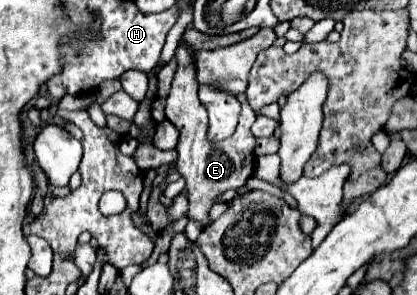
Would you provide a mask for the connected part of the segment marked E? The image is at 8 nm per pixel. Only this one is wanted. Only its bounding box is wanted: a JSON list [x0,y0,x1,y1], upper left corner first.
[165,44,257,228]

